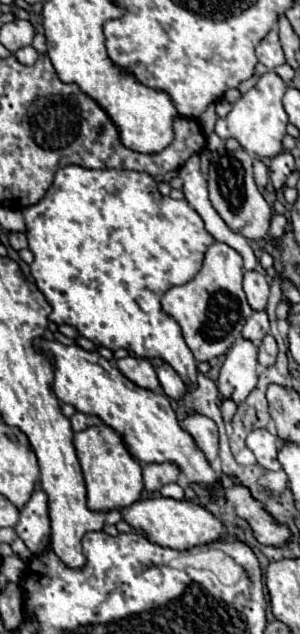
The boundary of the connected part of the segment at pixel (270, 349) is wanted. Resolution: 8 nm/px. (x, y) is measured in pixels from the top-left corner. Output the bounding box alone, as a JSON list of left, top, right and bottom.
[259,335,277,367]

